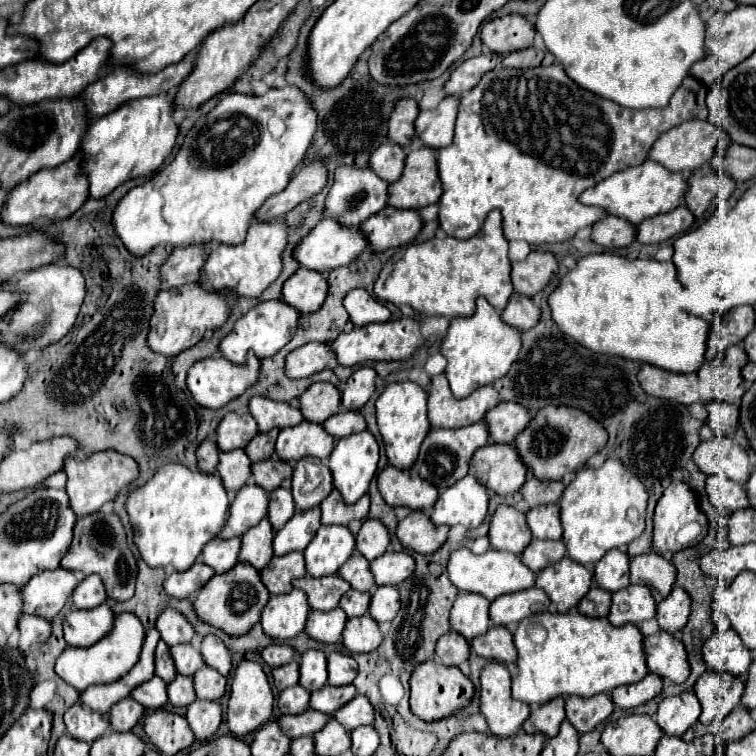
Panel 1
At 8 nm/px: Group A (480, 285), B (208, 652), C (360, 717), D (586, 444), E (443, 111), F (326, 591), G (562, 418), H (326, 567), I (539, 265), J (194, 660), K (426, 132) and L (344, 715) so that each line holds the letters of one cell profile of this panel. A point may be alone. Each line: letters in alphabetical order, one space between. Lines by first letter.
A
B
C L
D G
E K
F
H
I
J

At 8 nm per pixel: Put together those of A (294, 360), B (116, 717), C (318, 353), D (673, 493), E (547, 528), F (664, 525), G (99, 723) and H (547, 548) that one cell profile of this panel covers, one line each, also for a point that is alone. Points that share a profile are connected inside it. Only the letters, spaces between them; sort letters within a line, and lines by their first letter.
A C
B
D F
E
G
H

